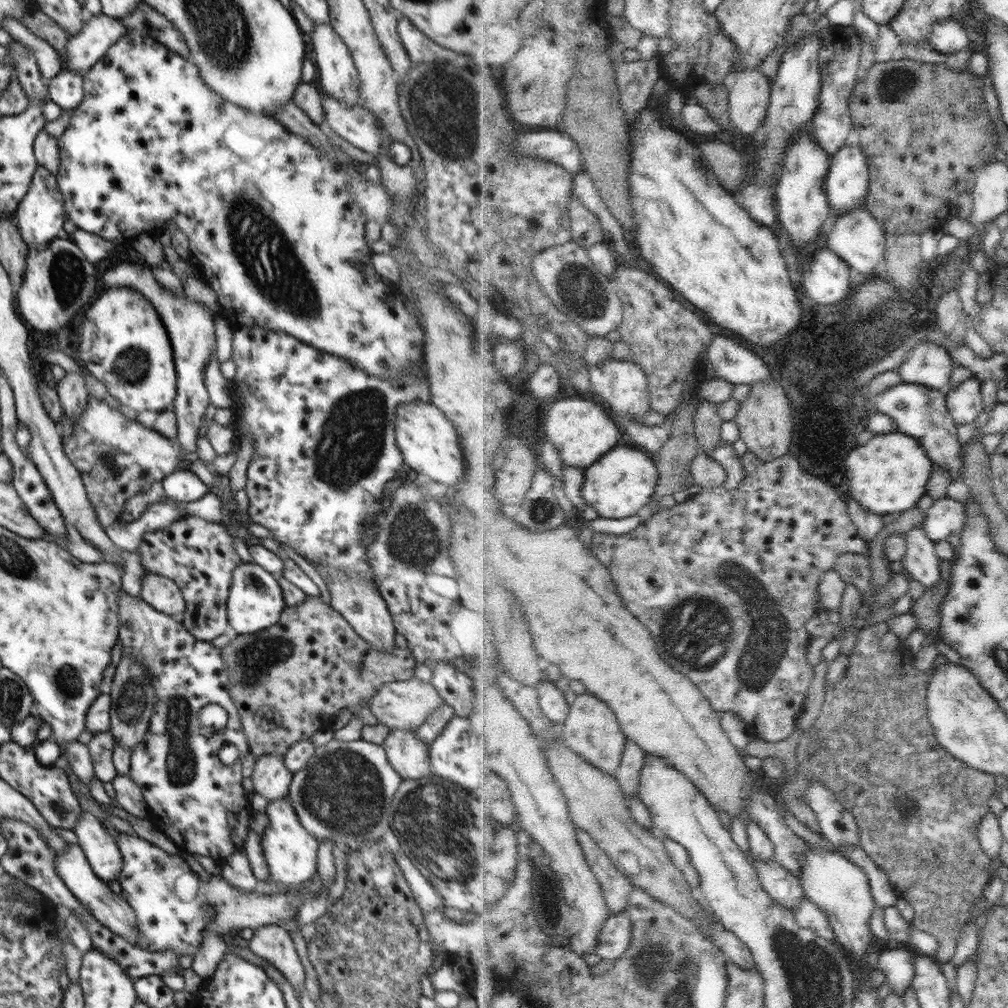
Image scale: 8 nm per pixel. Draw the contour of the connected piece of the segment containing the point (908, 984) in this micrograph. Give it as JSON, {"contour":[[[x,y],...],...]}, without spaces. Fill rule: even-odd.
{"contour":[[[912,948],[886,950],[881,954],[878,969],[886,976],[892,993],[905,996],[913,987],[916,978],[916,961],[919,953]]]}

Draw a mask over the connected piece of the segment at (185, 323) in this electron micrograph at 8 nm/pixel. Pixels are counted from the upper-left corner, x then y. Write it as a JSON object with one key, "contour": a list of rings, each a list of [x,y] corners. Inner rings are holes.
{"contour":[[[143,261],[132,262],[130,268],[110,268],[104,274],[106,288],[112,286],[126,287],[142,293],[152,306],[158,311],[162,322],[168,331],[172,343],[175,369],[177,374],[177,394],[173,401],[172,410],[177,420],[177,437],[186,454],[195,457],[196,441],[202,435],[210,416],[210,398],[204,384],[204,369],[208,361],[214,356],[216,337],[214,328],[214,312],[185,294],[173,294],[166,290],[155,278],[151,266]]]}

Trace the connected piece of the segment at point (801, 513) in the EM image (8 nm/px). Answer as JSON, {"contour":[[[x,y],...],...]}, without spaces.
{"contour":[[[748,449],[742,457],[748,478],[740,488],[728,489],[726,486],[717,489],[704,489],[684,503],[679,503],[669,509],[656,512],[644,521],[637,530],[629,534],[596,533],[591,549],[598,558],[610,567],[611,573],[619,586],[626,606],[655,636],[662,656],[674,666],[690,676],[693,682],[711,700],[716,710],[737,712],[750,726],[757,730],[757,736],[762,736],[770,742],[785,741],[801,726],[800,716],[804,712],[804,704],[809,700],[810,689],[816,678],[816,667],[808,660],[808,650],[813,636],[808,630],[808,622],[818,616],[822,605],[821,582],[826,572],[834,570],[844,553],[856,552],[870,554],[870,542],[862,537],[860,527],[854,522],[849,509],[846,491],[836,488],[830,480],[810,474],[802,462],[788,453],[787,456],[771,462],[764,462],[758,454]]]}

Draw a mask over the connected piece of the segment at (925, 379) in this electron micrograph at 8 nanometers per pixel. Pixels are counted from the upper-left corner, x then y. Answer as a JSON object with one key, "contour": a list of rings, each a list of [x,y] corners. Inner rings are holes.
{"contour":[[[920,344],[910,351],[898,369],[907,383],[944,390],[954,368],[953,359],[941,345]]]}

